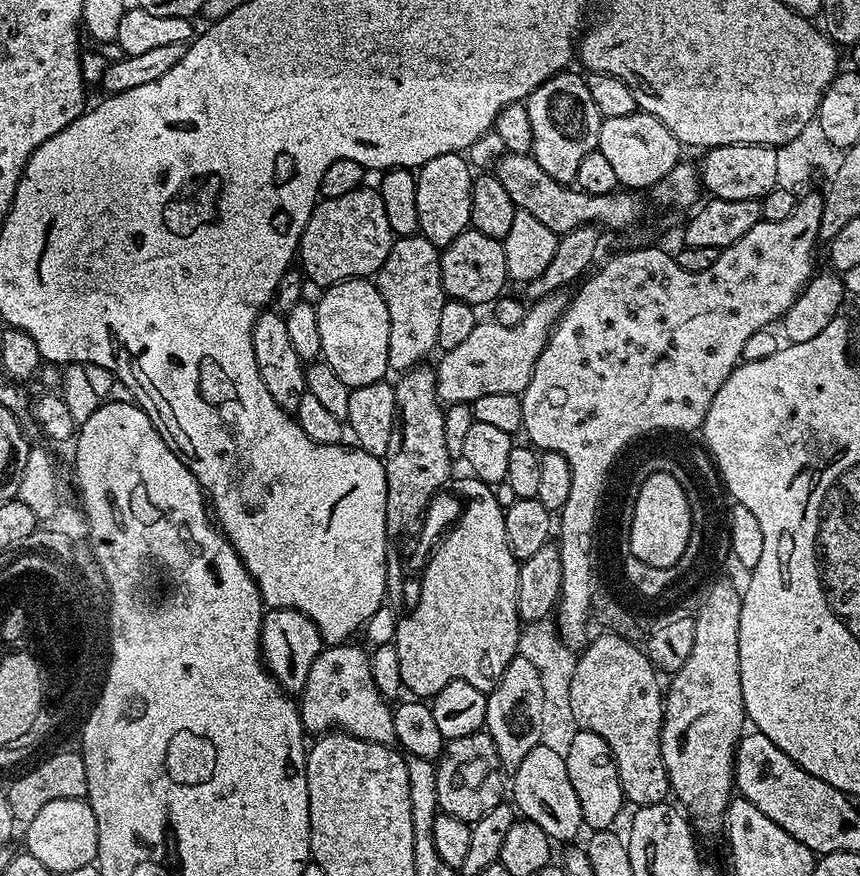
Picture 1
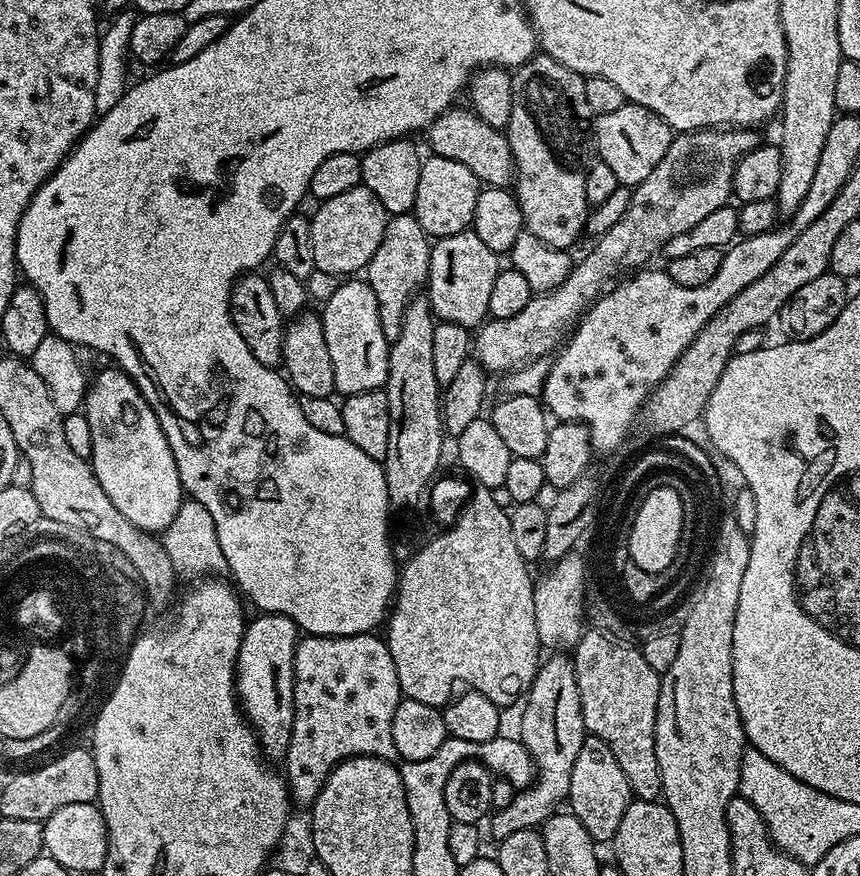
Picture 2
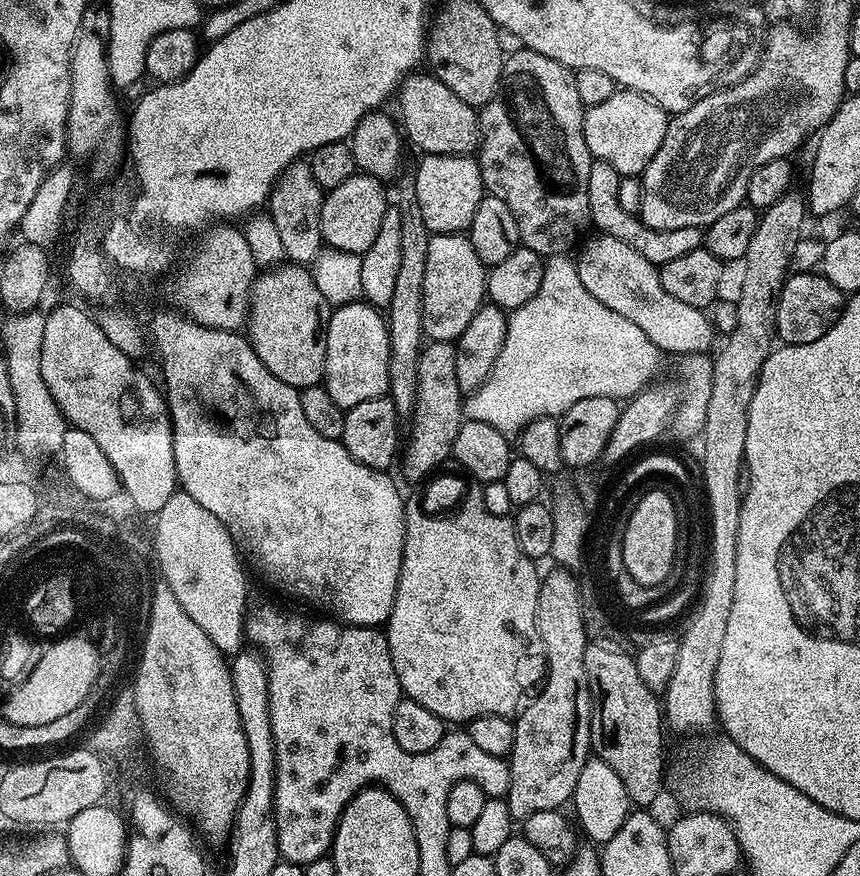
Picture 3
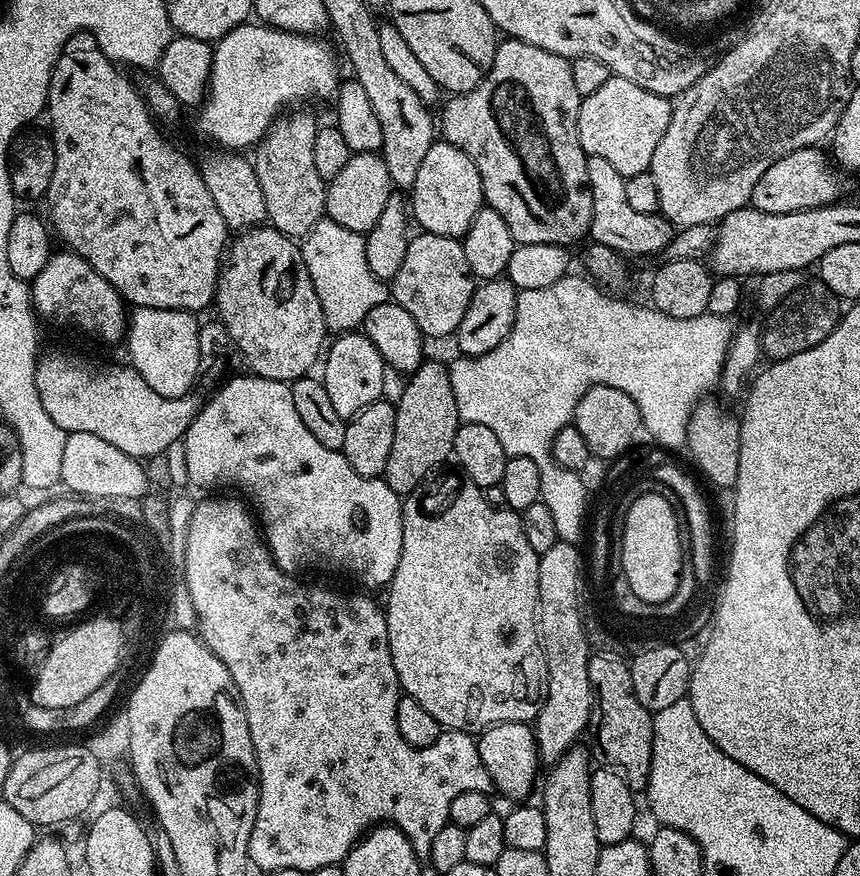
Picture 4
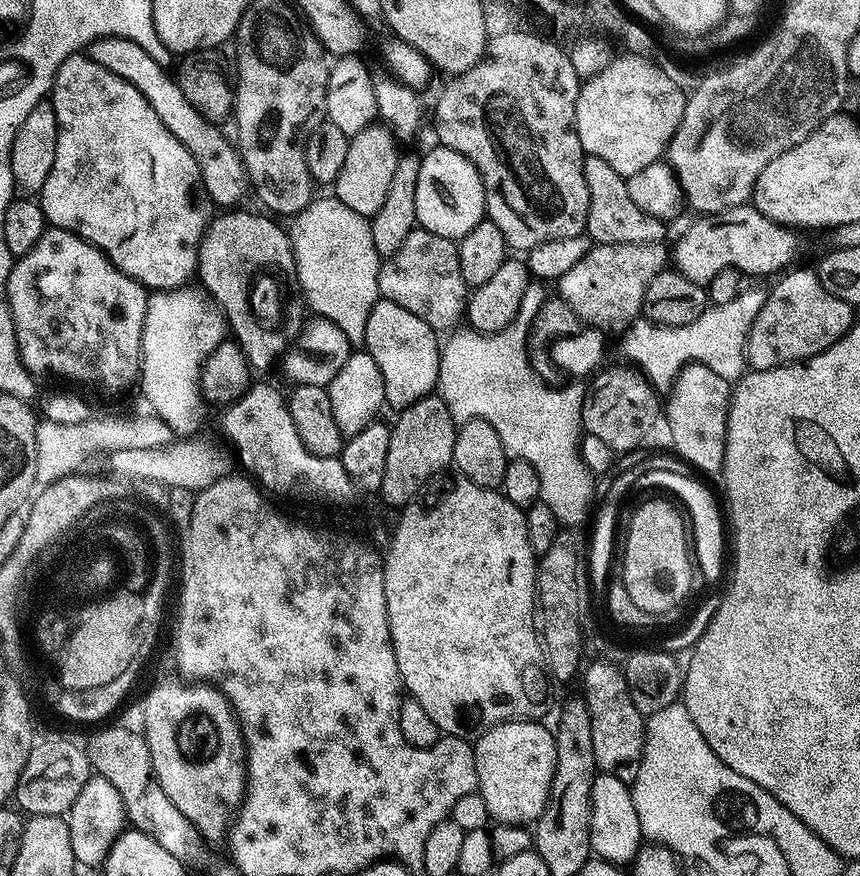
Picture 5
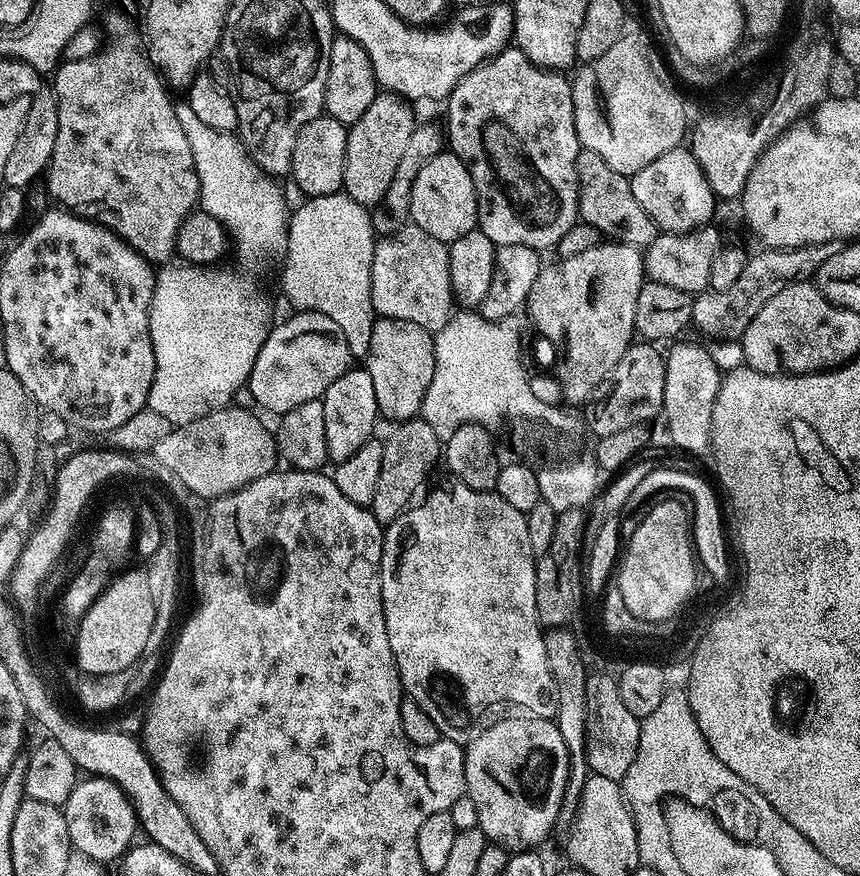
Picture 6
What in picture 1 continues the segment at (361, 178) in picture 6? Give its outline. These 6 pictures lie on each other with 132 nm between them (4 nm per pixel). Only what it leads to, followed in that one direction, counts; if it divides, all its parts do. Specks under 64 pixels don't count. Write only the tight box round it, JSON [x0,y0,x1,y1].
[298,186,393,286]

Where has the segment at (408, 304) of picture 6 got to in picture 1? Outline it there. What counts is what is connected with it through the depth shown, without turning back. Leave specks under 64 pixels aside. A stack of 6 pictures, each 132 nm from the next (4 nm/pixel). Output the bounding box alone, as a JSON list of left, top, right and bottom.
[440,230,509,306]

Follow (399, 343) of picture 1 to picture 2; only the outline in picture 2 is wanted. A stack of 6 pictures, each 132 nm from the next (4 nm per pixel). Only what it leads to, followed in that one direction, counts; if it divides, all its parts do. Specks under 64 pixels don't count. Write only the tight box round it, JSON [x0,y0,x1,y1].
[366,214,431,342]

